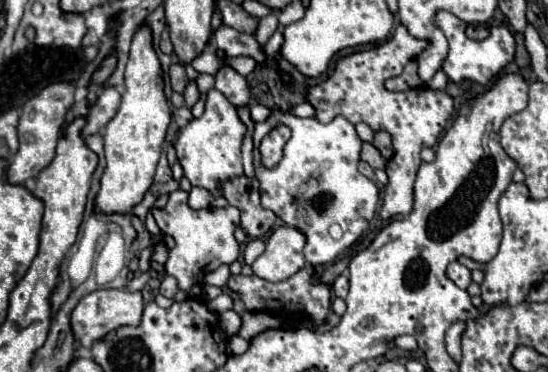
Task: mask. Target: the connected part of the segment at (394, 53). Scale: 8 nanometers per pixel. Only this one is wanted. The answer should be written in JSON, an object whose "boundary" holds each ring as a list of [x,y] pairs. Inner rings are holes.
{"boundary":[[[398,25],[394,35],[372,49],[352,53],[338,61],[336,71],[316,87],[308,89],[308,103],[316,109],[316,119],[320,123],[330,123],[336,115],[344,115],[350,123],[368,123],[374,131],[388,131],[394,141],[394,155],[386,164],[388,185],[382,194],[380,217],[390,219],[394,215],[408,215],[412,211],[412,187],[416,171],[422,163],[422,147],[436,145],[454,112],[453,98],[446,91],[432,89],[410,89],[410,91],[388,91],[384,81],[402,73],[404,65],[418,57],[426,47],[426,41],[412,37],[404,25]],[[416,151],[416,155],[412,155]]]}

